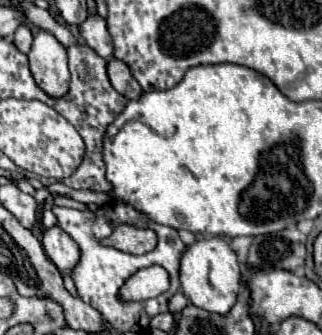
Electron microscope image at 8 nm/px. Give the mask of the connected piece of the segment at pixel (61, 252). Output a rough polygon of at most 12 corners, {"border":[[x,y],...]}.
{"border":[[58,226],[44,232],[42,246],[58,270],[80,260],[78,244]]}

